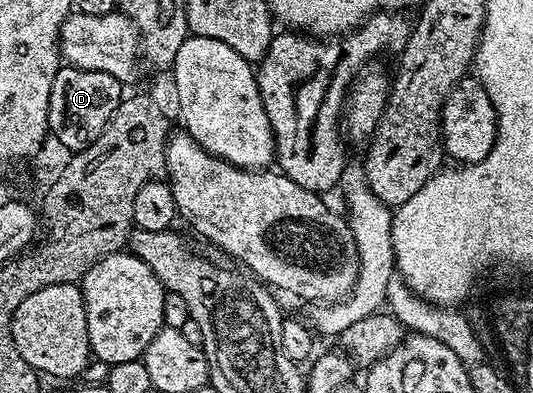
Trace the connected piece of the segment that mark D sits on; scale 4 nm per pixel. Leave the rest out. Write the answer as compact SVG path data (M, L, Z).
M61 66L50 89L48 129L51 138L57 139L68 153L85 151L106 129L110 117L118 109L122 98L122 85L110 73Z

